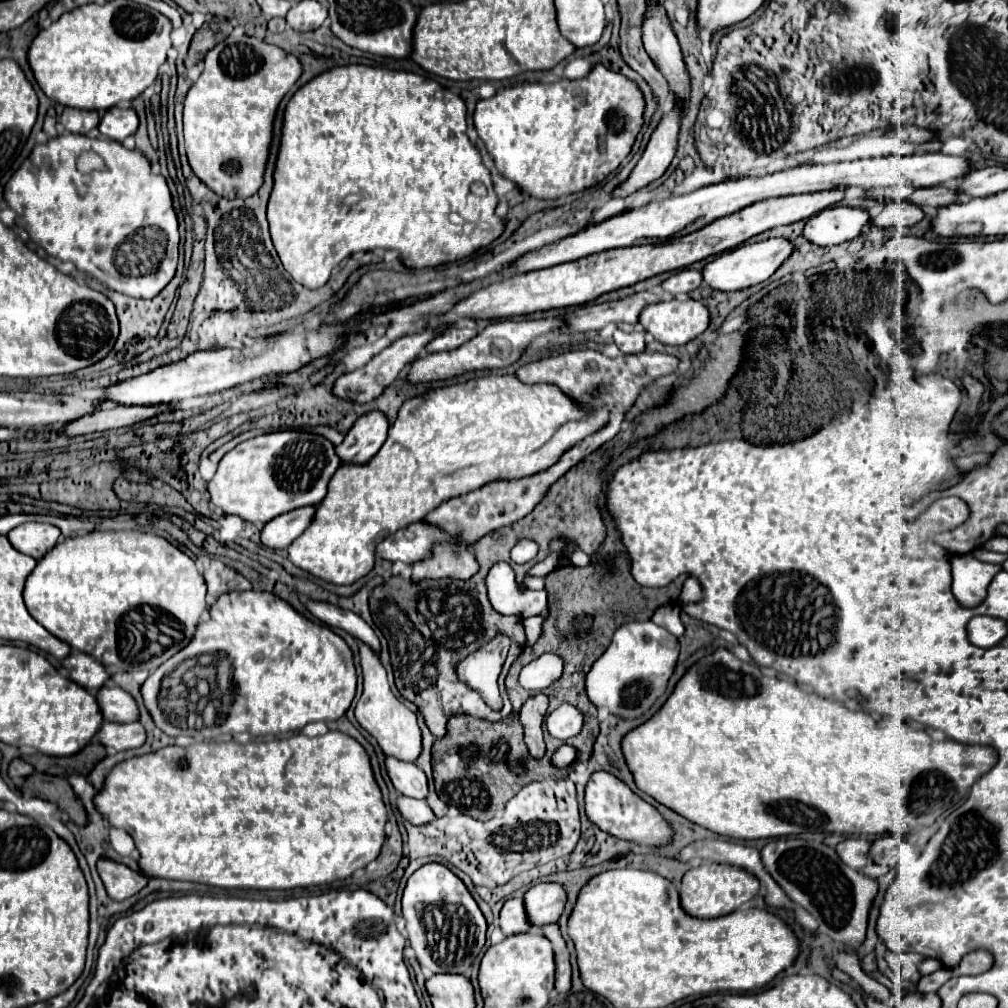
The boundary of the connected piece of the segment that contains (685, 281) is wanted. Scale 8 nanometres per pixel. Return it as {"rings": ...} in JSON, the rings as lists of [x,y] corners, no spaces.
{"rings":[[[682,269],[662,283],[662,287],[672,295],[690,293],[700,285],[702,285],[702,271],[696,271],[696,269]]]}

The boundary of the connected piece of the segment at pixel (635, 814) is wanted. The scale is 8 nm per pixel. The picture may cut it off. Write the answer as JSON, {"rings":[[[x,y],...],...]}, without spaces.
{"rings":[[[608,771],[592,773],[592,777],[584,789],[584,809],[586,809],[586,817],[598,829],[602,829],[604,833],[614,835],[618,839],[634,841],[638,845],[648,845],[648,847],[664,847],[664,845],[672,843],[674,829],[662,817],[662,813],[654,805],[646,803],[642,797],[632,793],[632,789],[622,779],[618,779],[616,775],[608,773]]]}

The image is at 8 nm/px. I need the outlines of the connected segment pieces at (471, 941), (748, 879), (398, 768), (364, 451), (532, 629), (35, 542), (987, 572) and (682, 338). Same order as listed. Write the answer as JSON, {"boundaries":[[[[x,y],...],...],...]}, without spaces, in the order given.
{"boundaries":[[[[426,863],[412,873],[402,893],[402,915],[406,919],[410,947],[414,949],[418,963],[430,973],[466,973],[472,965],[472,957],[478,957],[480,949],[484,947],[486,919],[462,879],[458,879],[446,865]]],[[[712,863],[712,865],[700,865],[690,869],[684,877],[682,877],[682,887],[680,887],[680,905],[682,909],[698,919],[712,919],[712,917],[722,917],[728,915],[736,909],[740,909],[740,905],[748,903],[750,899],[756,897],[760,889],[760,881],[738,869],[732,865],[720,865],[720,863]]],[[[386,755],[386,773],[398,793],[404,793],[408,797],[426,799],[428,793],[428,781],[422,769],[418,769],[414,763],[400,761],[396,757]]],[[[366,413],[360,417],[352,429],[344,435],[344,441],[336,445],[336,455],[342,463],[362,465],[382,447],[388,433],[388,421],[380,413]]],[[[539,615],[523,620],[526,634],[526,646],[532,646],[542,633],[542,623],[546,617]]],[[[22,523],[8,533],[10,543],[24,555],[42,559],[60,539],[60,529],[50,523]]],[[[954,555],[952,557],[952,593],[964,607],[976,607],[986,597],[986,587],[990,585],[992,577],[1002,569],[994,563],[984,563],[968,555]]],[[[670,299],[646,305],[638,323],[664,345],[684,345],[706,331],[710,315],[700,301]]]]}

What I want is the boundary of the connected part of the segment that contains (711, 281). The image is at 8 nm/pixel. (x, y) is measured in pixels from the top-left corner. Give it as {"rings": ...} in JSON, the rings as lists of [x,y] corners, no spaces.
{"rings":[[[772,237],[766,241],[740,245],[736,249],[724,251],[722,255],[712,259],[704,267],[704,283],[712,289],[718,289],[718,291],[738,291],[738,289],[758,285],[758,283],[766,281],[792,255],[792,251],[794,251],[794,245],[786,237]]]}

